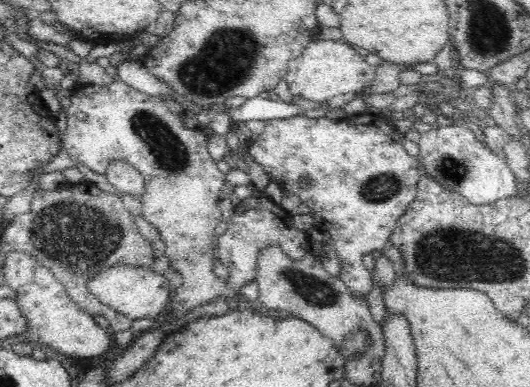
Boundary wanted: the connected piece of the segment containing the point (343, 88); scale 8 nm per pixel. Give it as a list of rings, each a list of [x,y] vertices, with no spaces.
[[[318,38],[307,44],[307,48],[299,58],[290,60],[285,76],[292,96],[319,103],[330,100],[338,94],[360,93],[372,84],[364,80],[375,78],[376,72],[368,66],[366,58],[358,54],[350,43]]]

